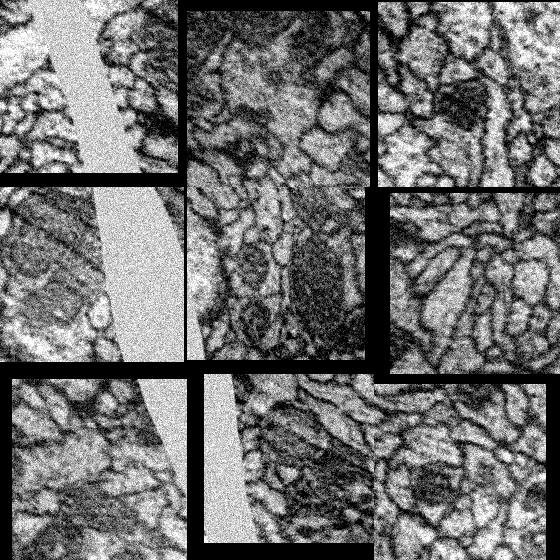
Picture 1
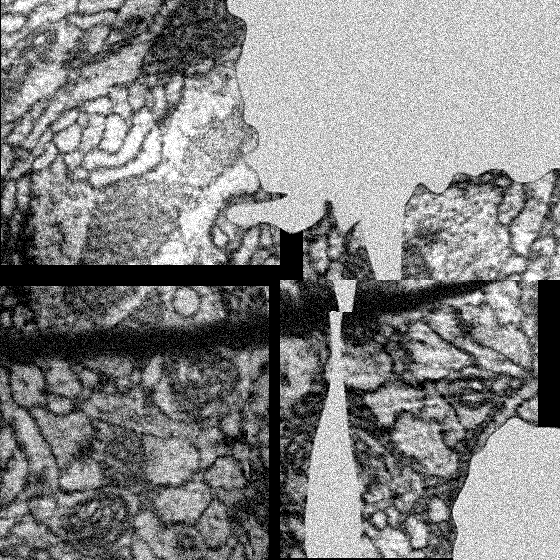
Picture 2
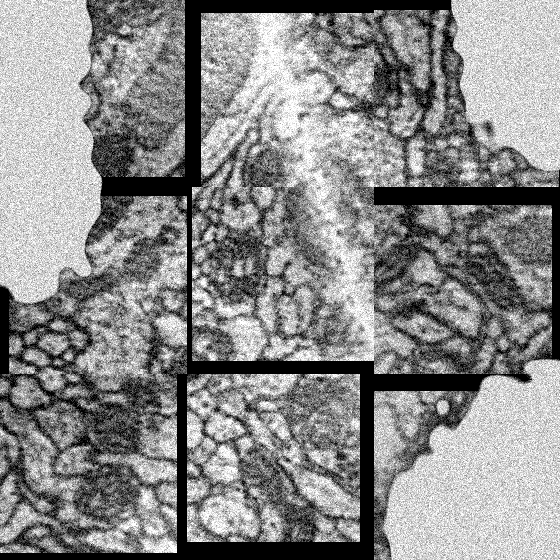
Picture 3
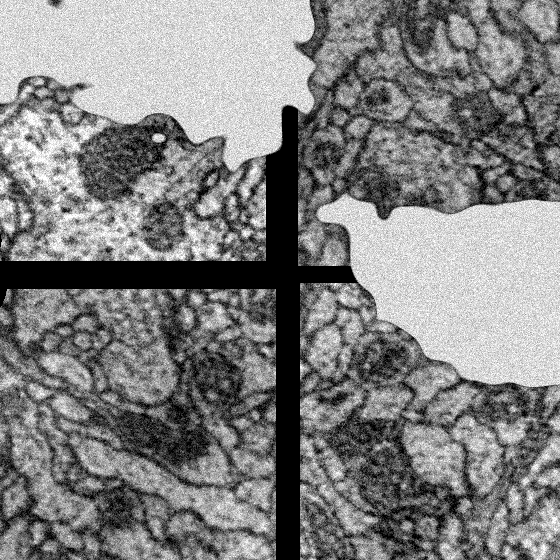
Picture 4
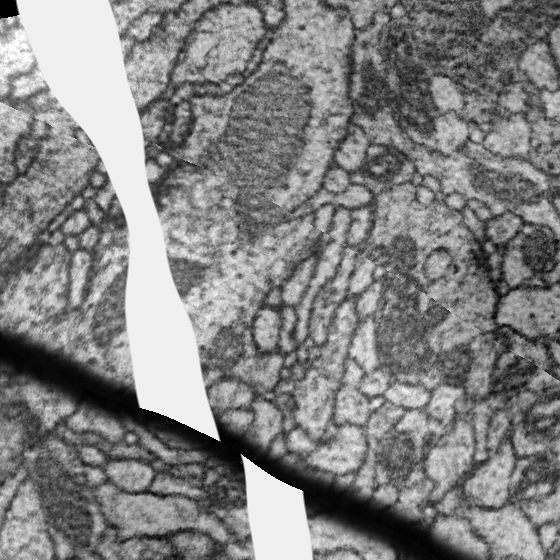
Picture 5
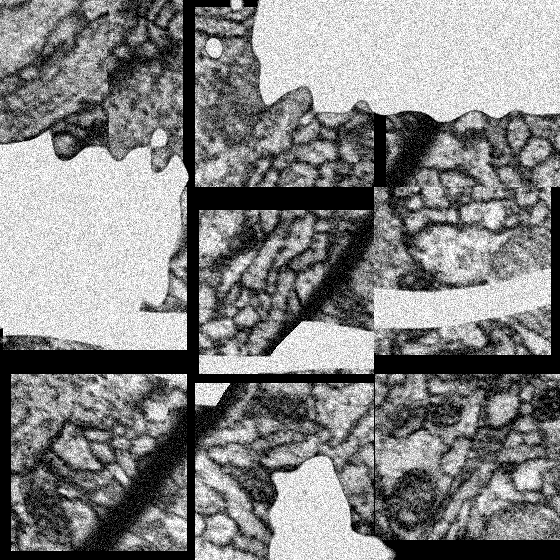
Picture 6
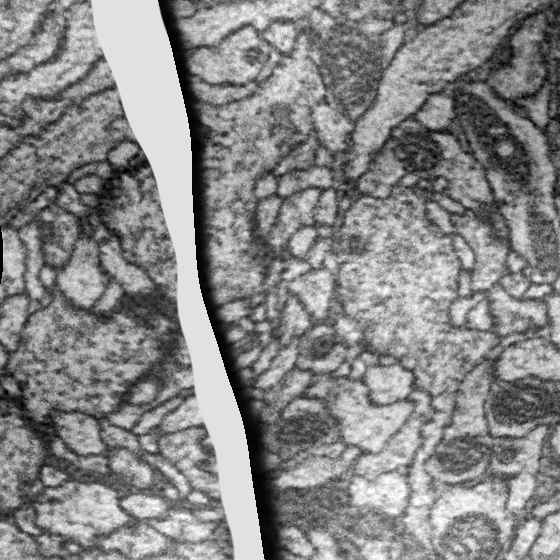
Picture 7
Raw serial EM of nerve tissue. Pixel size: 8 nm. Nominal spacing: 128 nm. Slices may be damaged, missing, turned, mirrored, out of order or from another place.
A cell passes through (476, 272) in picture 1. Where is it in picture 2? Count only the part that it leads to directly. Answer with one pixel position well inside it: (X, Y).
(559, 213)

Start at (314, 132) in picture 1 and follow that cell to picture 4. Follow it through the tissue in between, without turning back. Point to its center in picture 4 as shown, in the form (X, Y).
(454, 105)

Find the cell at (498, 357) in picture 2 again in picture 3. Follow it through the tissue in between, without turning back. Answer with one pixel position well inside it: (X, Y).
(422, 326)

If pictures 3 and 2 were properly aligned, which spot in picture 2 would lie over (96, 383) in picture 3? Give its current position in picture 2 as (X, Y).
(101, 391)

